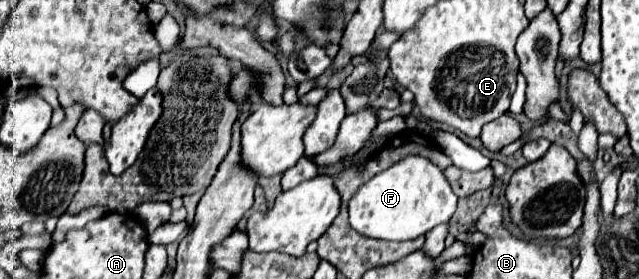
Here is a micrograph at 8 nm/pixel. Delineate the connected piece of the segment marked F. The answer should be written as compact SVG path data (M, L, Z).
M405 156L355 192L349 202L349 222L367 238L413 240L427 234L435 224L447 222L455 206L457 196L443 170L423 156Z

